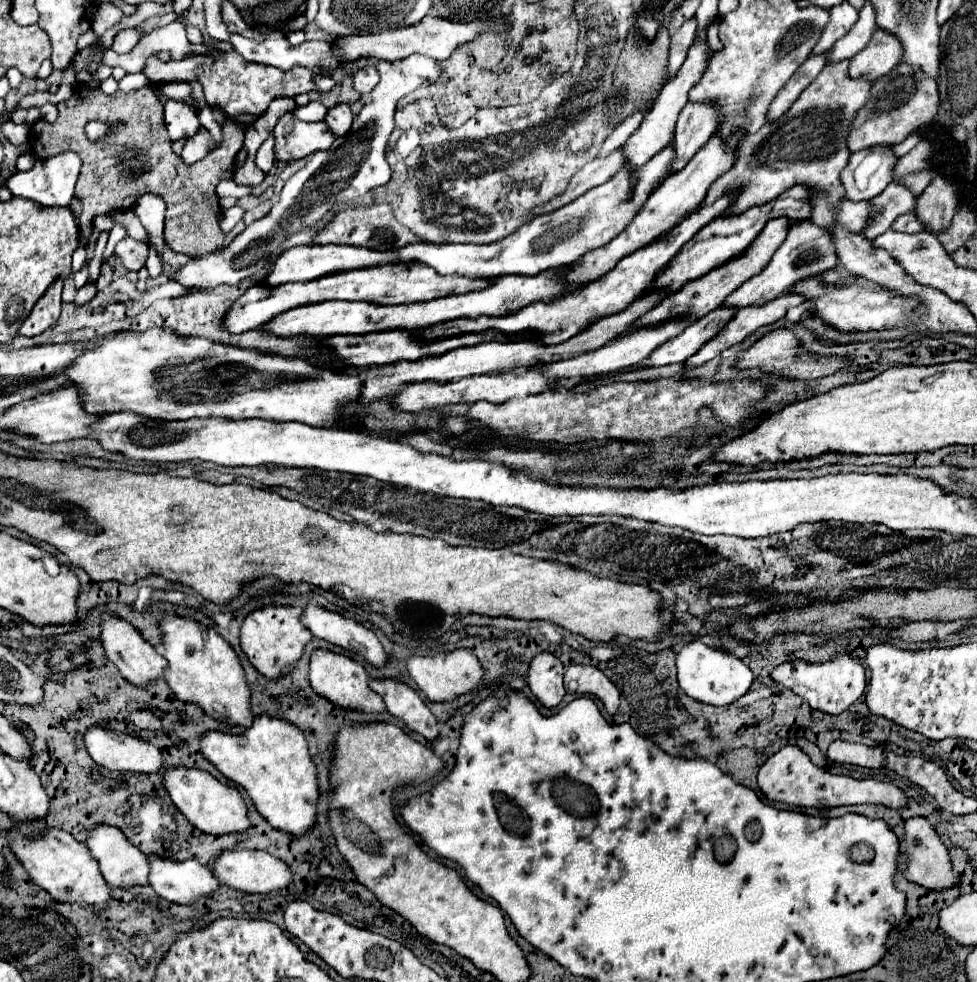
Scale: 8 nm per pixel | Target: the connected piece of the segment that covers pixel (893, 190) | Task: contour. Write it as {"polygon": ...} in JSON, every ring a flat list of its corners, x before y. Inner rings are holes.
{"polygon":[[891,182,879,196,875,196,875,200,869,200,869,204,873,206,873,210,877,210,877,220,873,220,873,224,869,224,869,228,865,228,865,238,873,240,875,236,887,232,891,228,891,222,905,214,911,212,917,204,917,200,913,198,911,190,905,188,903,184,895,184]]}

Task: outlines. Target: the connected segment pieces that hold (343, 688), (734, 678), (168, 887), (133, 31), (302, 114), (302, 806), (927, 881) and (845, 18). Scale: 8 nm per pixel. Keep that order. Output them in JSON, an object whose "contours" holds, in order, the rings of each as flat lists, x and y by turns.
{"contours":[[[317,650,311,656,311,672,309,672,309,680,311,680,311,688,327,698,333,704,339,704,339,708,349,708,349,710,359,710,359,712,385,712,385,704,381,700,381,696,377,696,371,688,369,688,369,676,365,672,365,668,343,656,343,654,333,654,333,652,325,652,325,650]],[[699,640,685,644,683,650,677,654,677,672,679,686,685,690,685,694,711,706,727,706,739,700,743,694,749,692,755,680,749,666,745,666,739,658,719,648,709,648]],[[149,856,149,882,155,892,175,904,193,904,203,896,213,894,221,884,209,866,197,860,173,862,159,856]],[[129,28,129,30,121,30,121,32,115,36,115,42,113,42,113,46,111,46,111,48,113,48,117,54,131,52,131,50,133,50,133,48,139,44,141,36,143,36,141,28]],[[309,102,307,106,297,108,293,114,303,120,303,122,323,122,325,120,325,106,321,106,319,102]],[[255,718,253,726,239,736,223,732,207,732,201,736,203,756,229,780,239,784,255,802,259,814,277,830,297,838,305,836,317,822,319,782,317,766,309,756,309,746,299,728,293,724,269,718]],[[915,816,915,818,909,818,905,822,905,854,909,858,909,866,907,866,907,872,905,872,905,878,927,888,927,890,949,890,953,886,959,886,959,876,953,872,953,866,951,866,951,858,949,858,949,850,947,846,941,842,941,838,937,836,935,828,929,824,927,818,923,816]],[[843,2,837,8,831,8,829,14,831,14,831,18,829,18,825,30,821,32,819,42,813,46,813,52,809,56,817,56,817,54,827,52,835,44,835,40,839,40,845,32,849,32,849,28,857,22,857,16,859,16,859,12,849,2]]]}

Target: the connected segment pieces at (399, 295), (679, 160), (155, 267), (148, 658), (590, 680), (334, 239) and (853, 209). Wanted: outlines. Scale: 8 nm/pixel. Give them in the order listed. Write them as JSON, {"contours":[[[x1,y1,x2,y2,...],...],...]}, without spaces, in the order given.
{"contours":[[[377,264,363,270,349,270,337,272,329,276,321,276,317,280,309,280,305,284,281,284,281,288,265,288,261,284,251,286,245,290,225,312,223,326,231,334,243,334,247,330,259,328,273,316,305,306,305,304,319,304,327,300,363,300,371,304,411,304,411,302,425,302,435,300,437,296,449,296,457,292,469,292,469,288,485,288,489,280,485,278,469,278,469,276,437,276,433,268,423,264]],[[687,104,677,120,677,134,673,148,677,156,669,168,669,176,685,168,685,164,695,156,697,150,705,146,705,140,713,134,717,126,717,108,713,104]],[[151,250,149,258,147,258,147,270,149,270,149,278,157,278,157,276,161,276,161,262,159,262,155,250]],[[105,614,103,622,101,622,101,644,105,648,105,654,109,658,109,662,113,662,121,676,139,686,139,688,145,688,149,686,153,680,159,680,163,678,163,672,165,672,165,658,161,654,155,652,155,648,143,640,143,636,125,620,119,620,115,616,109,616]],[[581,664,569,666,565,672,565,688,569,692,597,696,611,716,619,708,619,690,599,668]],[[375,204,375,206,353,206,347,210,341,210,321,232,313,236,313,242,315,244,347,244,347,246,361,246,361,248,383,252,383,250,397,250,397,248,403,248,405,244,415,244,423,240,395,220,391,204]],[[843,200,837,206,837,220,843,222,851,232,861,234,865,224,869,222,869,210,871,206,867,202,851,202,851,200]]]}

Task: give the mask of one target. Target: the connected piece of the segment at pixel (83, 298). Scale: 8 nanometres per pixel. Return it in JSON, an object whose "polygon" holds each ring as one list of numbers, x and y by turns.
{"polygon":[[85,284,81,290,77,290,77,296,75,296,75,304,77,306,81,306,81,304,85,304,85,302,89,302,93,296,97,294,97,286,95,284]]}

